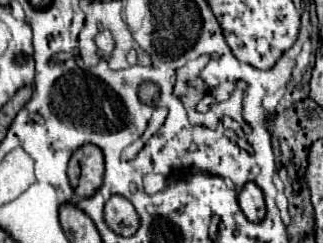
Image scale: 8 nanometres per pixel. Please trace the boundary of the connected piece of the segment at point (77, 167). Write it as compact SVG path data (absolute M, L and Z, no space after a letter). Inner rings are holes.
M81 146L69 160L69 182L77 198L93 196L103 184L103 154L97 146Z

